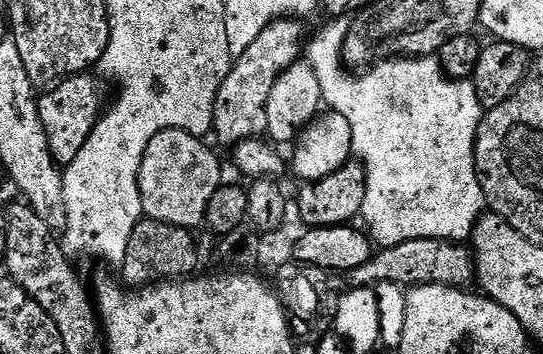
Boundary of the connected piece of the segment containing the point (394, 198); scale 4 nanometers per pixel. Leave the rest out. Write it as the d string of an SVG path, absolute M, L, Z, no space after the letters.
M332 26L324 35L321 36L320 42L312 46L312 51L307 51L306 58L313 67L318 68L319 73L323 75L322 85L324 88L323 105L333 114L346 116L350 124L350 136L352 137L353 155L364 165L366 172L366 200L362 200L362 212L360 218L366 227L366 233L377 247L397 246L406 244L406 240L446 240L447 242L467 243L472 236L472 230L476 226L481 214L485 213L486 203L480 176L476 172L476 133L480 127L480 120L484 117L486 111L481 106L475 88L472 87L471 81L460 81L450 79L444 74L440 66L439 57L425 56L423 58L393 58L391 60L381 60L371 68L363 72L349 72L343 65L342 54L336 51L336 45L345 41L345 31L340 31L338 27Z

